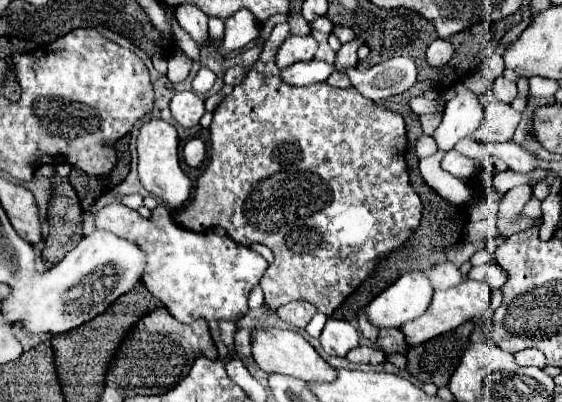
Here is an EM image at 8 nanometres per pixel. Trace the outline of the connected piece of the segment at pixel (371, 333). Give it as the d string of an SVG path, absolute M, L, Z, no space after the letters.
M363 311L359 313L359 327L361 327L361 333L363 333L369 341L373 341L373 343L375 343L375 339L377 339L379 331L377 331L377 327L373 327L373 325L367 321L367 317L365 317L365 313L363 313Z

